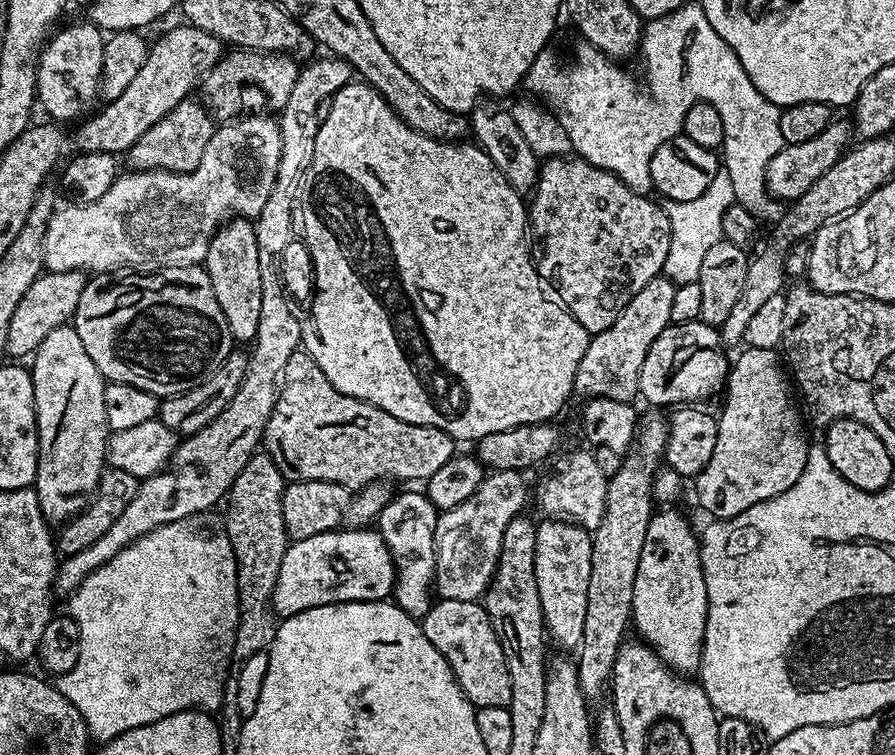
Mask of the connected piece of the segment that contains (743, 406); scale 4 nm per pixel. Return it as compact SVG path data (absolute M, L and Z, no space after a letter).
M745 347L744 353L741 354L737 360L731 361L728 369L728 378L726 381L727 391L732 391L732 400L728 400L724 404L724 409L718 412L718 419L716 425L718 426L718 446L714 446L714 458L710 458L710 462L706 462L706 466L694 477L694 484L696 484L696 500L709 512L709 517L718 520L729 520L738 514L742 514L742 510L750 510L750 506L754 506L758 502L766 502L773 500L778 494L782 494L786 490L790 490L790 486L794 486L794 482L798 482L798 478L802 478L802 470L806 466L806 458L808 457L808 450L810 441L804 437L804 428L800 425L800 416L802 420L802 412L792 405L792 396L788 393L788 384L790 388L790 376L786 371L785 365L776 361L778 356L777 349L774 348L750 348Z

